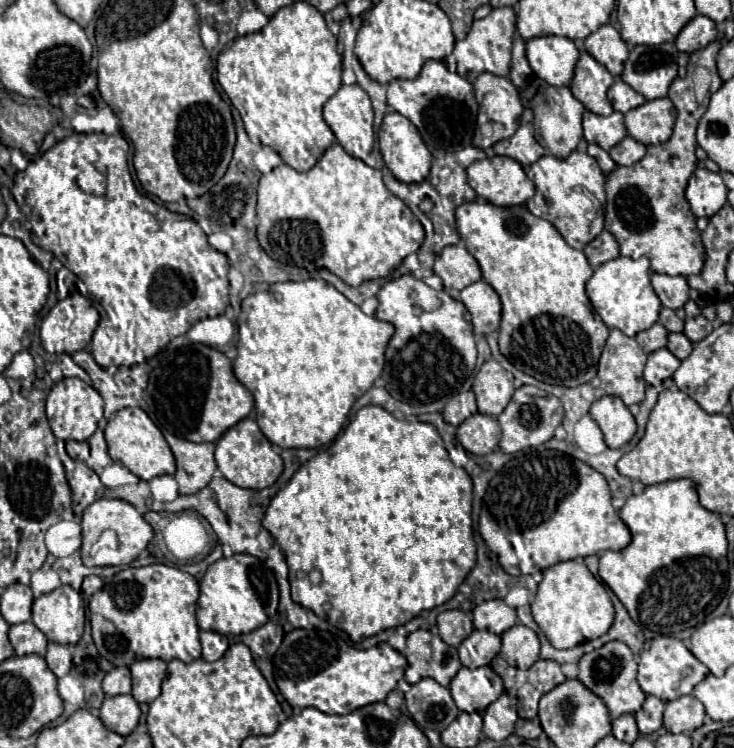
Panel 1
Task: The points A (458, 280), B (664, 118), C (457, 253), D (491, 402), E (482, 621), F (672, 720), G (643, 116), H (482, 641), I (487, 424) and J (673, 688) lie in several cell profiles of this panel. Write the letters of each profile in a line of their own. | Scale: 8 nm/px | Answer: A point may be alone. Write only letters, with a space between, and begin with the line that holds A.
A C
B G
D
E
F
H
I
J

